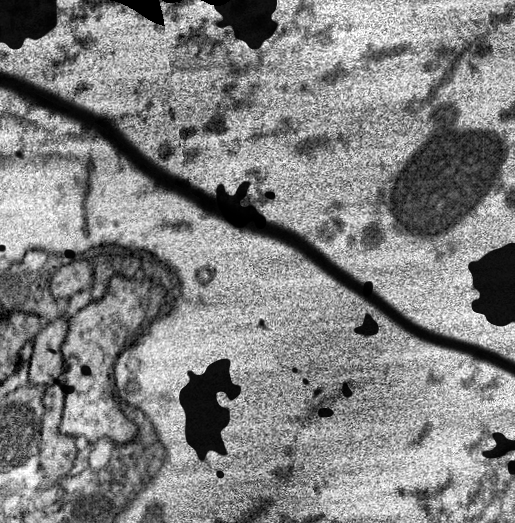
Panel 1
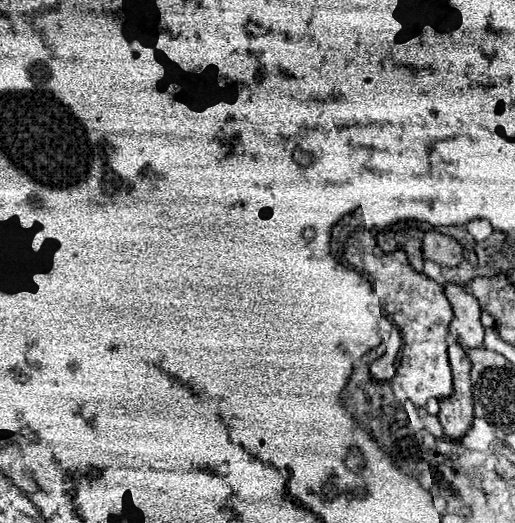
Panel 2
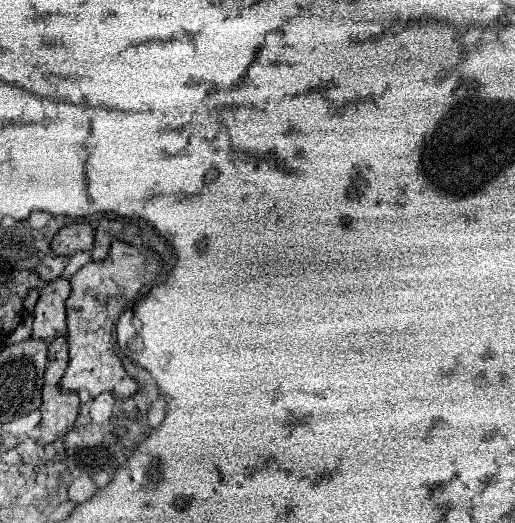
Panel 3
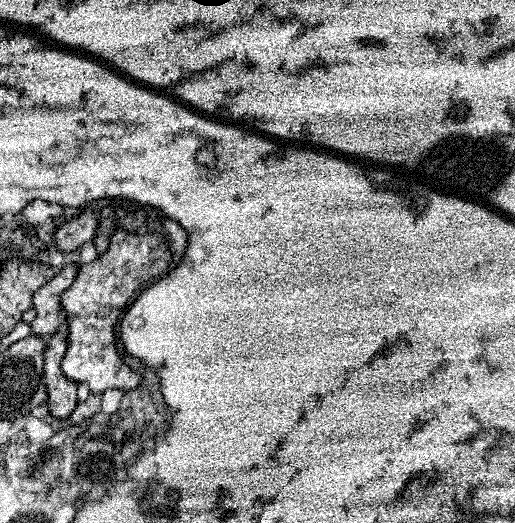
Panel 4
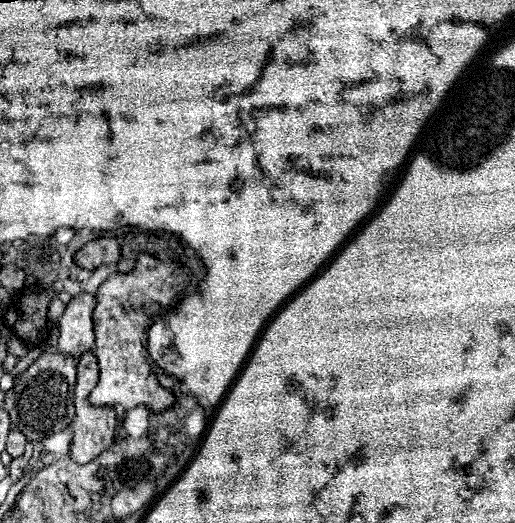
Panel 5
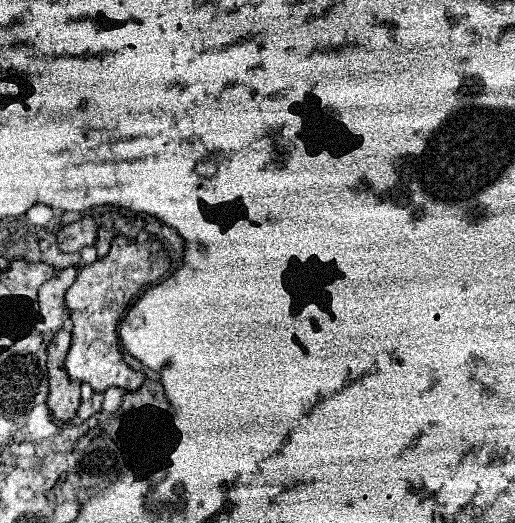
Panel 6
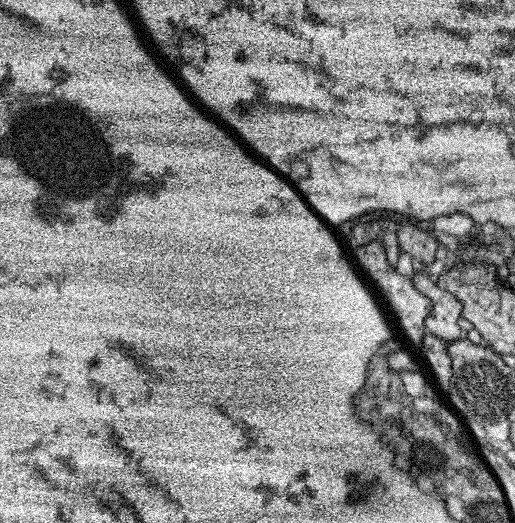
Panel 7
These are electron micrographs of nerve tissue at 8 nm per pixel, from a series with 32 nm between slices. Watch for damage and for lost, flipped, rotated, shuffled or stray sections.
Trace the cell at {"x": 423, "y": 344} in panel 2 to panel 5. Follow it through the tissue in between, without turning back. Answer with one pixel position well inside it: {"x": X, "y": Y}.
{"x": 129, "y": 301}

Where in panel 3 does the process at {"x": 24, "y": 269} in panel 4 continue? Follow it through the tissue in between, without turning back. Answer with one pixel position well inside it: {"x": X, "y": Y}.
{"x": 1, "y": 303}

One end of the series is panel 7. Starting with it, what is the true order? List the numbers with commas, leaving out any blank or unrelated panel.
7, 4, 6, 2, 1, 3, 5

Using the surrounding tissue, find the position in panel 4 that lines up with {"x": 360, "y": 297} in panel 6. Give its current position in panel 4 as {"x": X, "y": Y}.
{"x": 359, "y": 294}

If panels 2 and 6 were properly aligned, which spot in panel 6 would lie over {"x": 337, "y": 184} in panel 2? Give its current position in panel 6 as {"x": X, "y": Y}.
{"x": 173, "y": 197}

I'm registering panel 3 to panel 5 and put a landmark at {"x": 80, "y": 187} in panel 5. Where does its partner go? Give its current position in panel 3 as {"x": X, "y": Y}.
{"x": 56, "y": 173}

